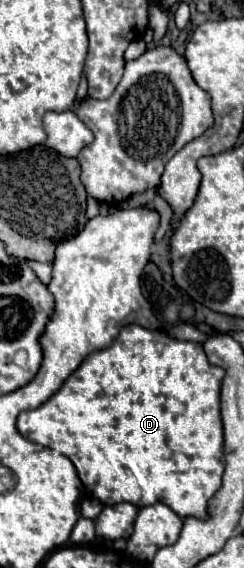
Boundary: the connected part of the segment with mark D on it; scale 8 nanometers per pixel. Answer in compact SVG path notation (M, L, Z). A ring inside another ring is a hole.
M130 324L120 330L118 340L110 348L88 354L48 402L36 410L22 412L16 428L30 442L68 456L86 490L104 506L132 502L142 508L164 502L180 518L204 518L208 500L220 488L224 472L220 420L222 378L224 370L208 362L200 344L174 340L160 330Z

